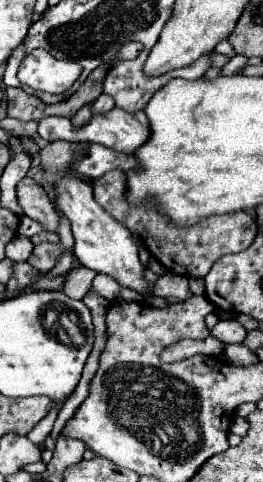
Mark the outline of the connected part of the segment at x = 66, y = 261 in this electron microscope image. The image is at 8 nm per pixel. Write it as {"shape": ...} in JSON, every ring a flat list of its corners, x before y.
{"shape":[[67,251,67,253,61,257,61,261,59,261,59,267,53,267,53,269,49,271,49,275,53,275,53,277,59,277,59,275,67,273,71,267,73,267,73,253,71,253,71,251]]}

